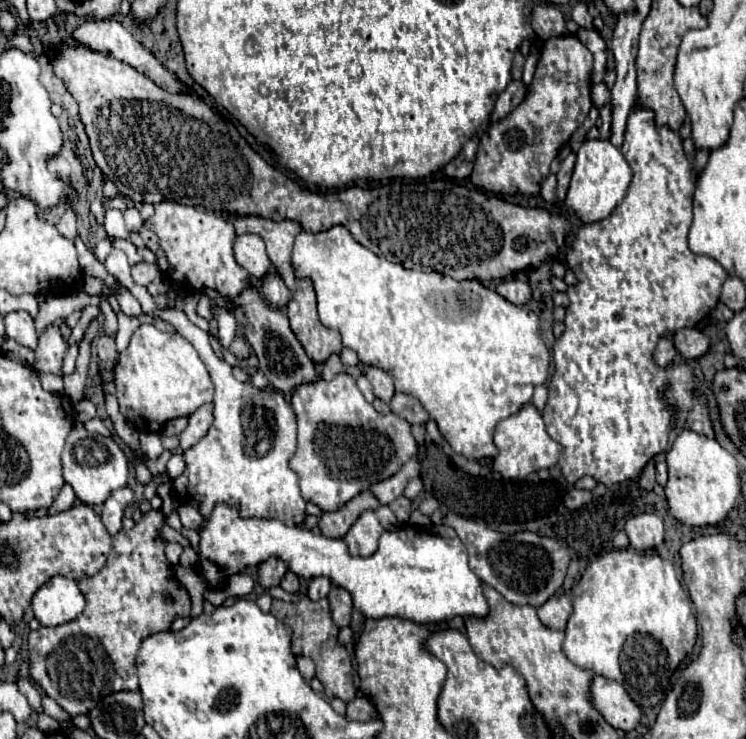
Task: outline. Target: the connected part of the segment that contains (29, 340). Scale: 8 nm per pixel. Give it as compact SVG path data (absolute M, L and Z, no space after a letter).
M11 312L5 316L5 330L7 338L19 342L21 346L35 348L37 346L37 332L33 318L27 312Z

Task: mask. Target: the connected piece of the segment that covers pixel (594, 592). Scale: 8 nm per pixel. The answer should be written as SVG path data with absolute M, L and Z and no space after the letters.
M629 548L607 552L585 568L579 584L573 590L573 608L575 610L569 616L565 630L565 656L581 668L621 682L637 706L655 708L661 704L669 690L671 676L693 652L697 642L697 624L691 610L691 598L677 580L673 564L659 556L641 556Z

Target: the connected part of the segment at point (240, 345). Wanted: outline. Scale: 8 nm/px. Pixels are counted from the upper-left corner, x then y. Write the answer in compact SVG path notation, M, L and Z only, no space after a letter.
M237 336L237 338L231 342L229 350L231 350L237 358L247 358L247 356L251 354L251 346L247 346L247 340L245 340L243 336Z

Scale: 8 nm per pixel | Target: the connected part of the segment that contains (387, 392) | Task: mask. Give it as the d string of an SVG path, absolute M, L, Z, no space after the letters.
M369 368L369 370L365 372L365 376L367 376L367 380L371 382L373 394L375 394L379 400L389 402L389 400L393 398L393 378L391 378L387 372L383 372L381 368Z

